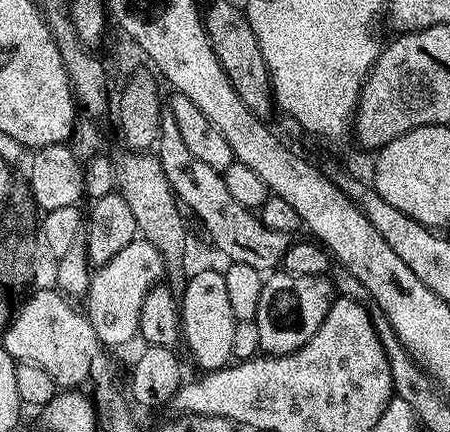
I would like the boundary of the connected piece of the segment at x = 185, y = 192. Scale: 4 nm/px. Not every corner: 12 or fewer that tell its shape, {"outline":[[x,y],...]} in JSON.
{"outline":[[169,112],[156,155],[177,201],[232,262],[273,271],[287,235],[264,227],[196,160]]}

